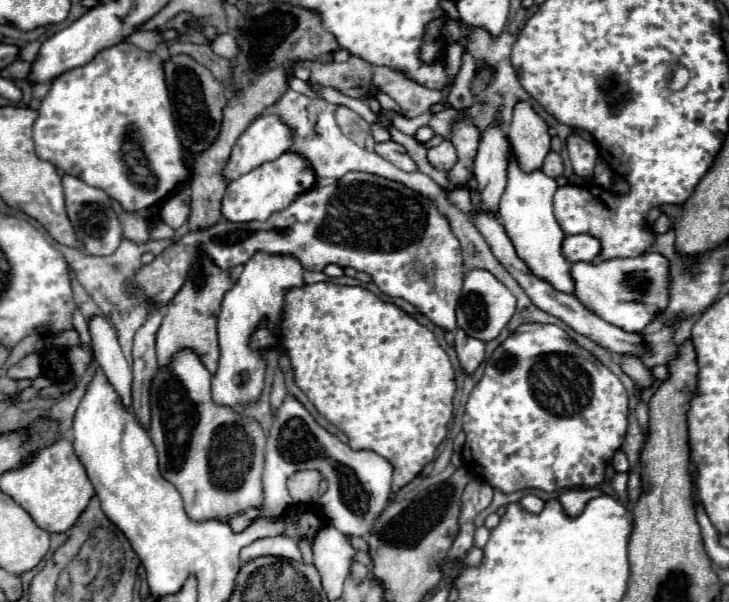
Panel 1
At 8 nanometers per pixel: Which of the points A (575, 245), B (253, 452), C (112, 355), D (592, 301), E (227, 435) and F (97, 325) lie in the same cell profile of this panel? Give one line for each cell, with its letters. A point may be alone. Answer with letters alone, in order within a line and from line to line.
A
B E
C F
D

